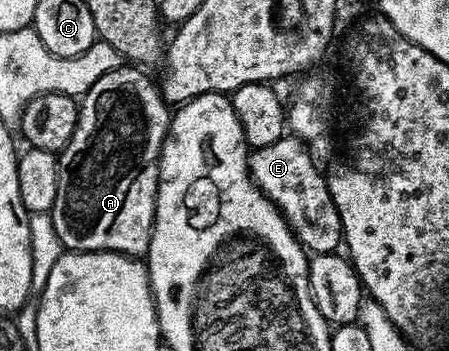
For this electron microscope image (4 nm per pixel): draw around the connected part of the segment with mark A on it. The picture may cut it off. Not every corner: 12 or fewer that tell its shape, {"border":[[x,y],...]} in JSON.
{"border":[[145,70],[81,96],[48,213],[67,252],[150,250],[172,111]]}

